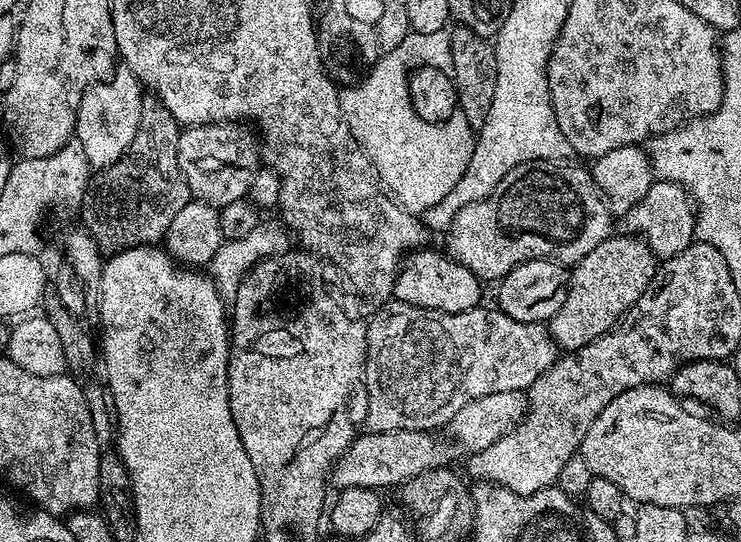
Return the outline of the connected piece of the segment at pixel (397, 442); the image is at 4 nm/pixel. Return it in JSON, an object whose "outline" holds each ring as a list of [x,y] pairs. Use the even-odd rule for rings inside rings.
{"outline":[[[398,430],[397,432],[370,432],[364,436],[357,435],[352,445],[340,455],[340,461],[333,468],[331,483],[337,489],[342,488],[384,488],[395,489],[410,478],[435,468],[451,465],[453,445],[439,440],[439,435],[427,432],[411,432]]]}

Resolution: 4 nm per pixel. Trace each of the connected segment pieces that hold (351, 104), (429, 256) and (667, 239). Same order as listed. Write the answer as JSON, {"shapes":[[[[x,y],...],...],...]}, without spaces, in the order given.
{"shapes":[[[[409,31],[397,48],[367,69],[363,79],[356,82],[361,84],[341,87],[339,93],[342,114],[354,138],[375,166],[381,184],[404,211],[423,214],[430,210],[430,206],[438,206],[438,202],[454,190],[458,178],[466,174],[476,136],[470,122],[466,122],[459,110],[438,124],[418,118],[408,97],[410,70],[417,66],[452,73],[454,58],[450,58],[450,35],[447,31],[434,34]]],[[[425,246],[405,255],[400,271],[396,273],[395,299],[410,306],[443,312],[465,312],[477,307],[481,303],[480,277],[466,270],[466,266],[462,266],[443,251],[431,252],[430,249],[431,247]]],[[[669,180],[653,182],[638,203],[622,213],[622,220],[623,231],[645,240],[660,260],[669,260],[674,254],[686,250],[696,235],[696,205],[681,184]]]]}

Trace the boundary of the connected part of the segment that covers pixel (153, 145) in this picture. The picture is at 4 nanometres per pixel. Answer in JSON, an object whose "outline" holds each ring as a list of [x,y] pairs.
{"outline":[[[145,95],[142,102],[142,118],[138,118],[138,134],[130,142],[130,146],[114,161],[113,164],[105,164],[100,172],[91,177],[88,193],[84,195],[78,215],[82,223],[83,231],[92,235],[92,241],[100,248],[101,253],[115,254],[125,252],[131,248],[147,248],[156,246],[165,239],[170,224],[190,200],[188,183],[178,166],[178,138],[182,126],[166,110],[166,106],[155,96]]]}

